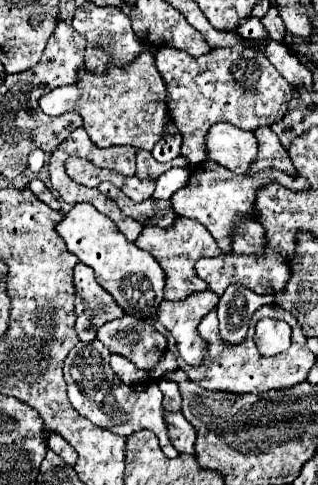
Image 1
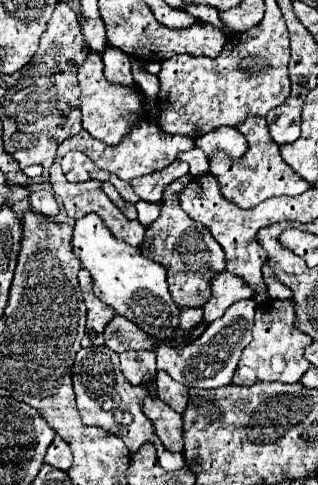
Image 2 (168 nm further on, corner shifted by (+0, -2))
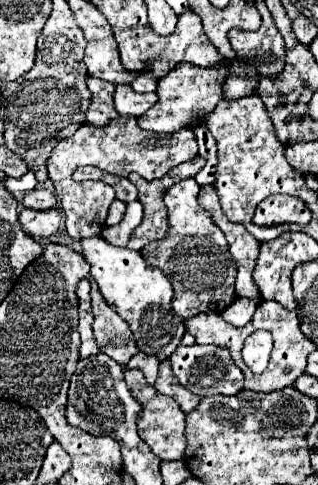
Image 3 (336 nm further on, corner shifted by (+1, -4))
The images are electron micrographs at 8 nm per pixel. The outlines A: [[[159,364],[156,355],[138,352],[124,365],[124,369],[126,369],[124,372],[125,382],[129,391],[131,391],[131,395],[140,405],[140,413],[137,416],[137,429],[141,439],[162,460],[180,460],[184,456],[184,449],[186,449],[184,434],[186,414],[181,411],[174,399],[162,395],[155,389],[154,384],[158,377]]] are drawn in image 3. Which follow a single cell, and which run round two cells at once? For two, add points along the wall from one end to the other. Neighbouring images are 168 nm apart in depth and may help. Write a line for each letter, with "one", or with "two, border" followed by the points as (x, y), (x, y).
A: two, border (126, 370), (137, 368), (144, 378), (153, 385)

